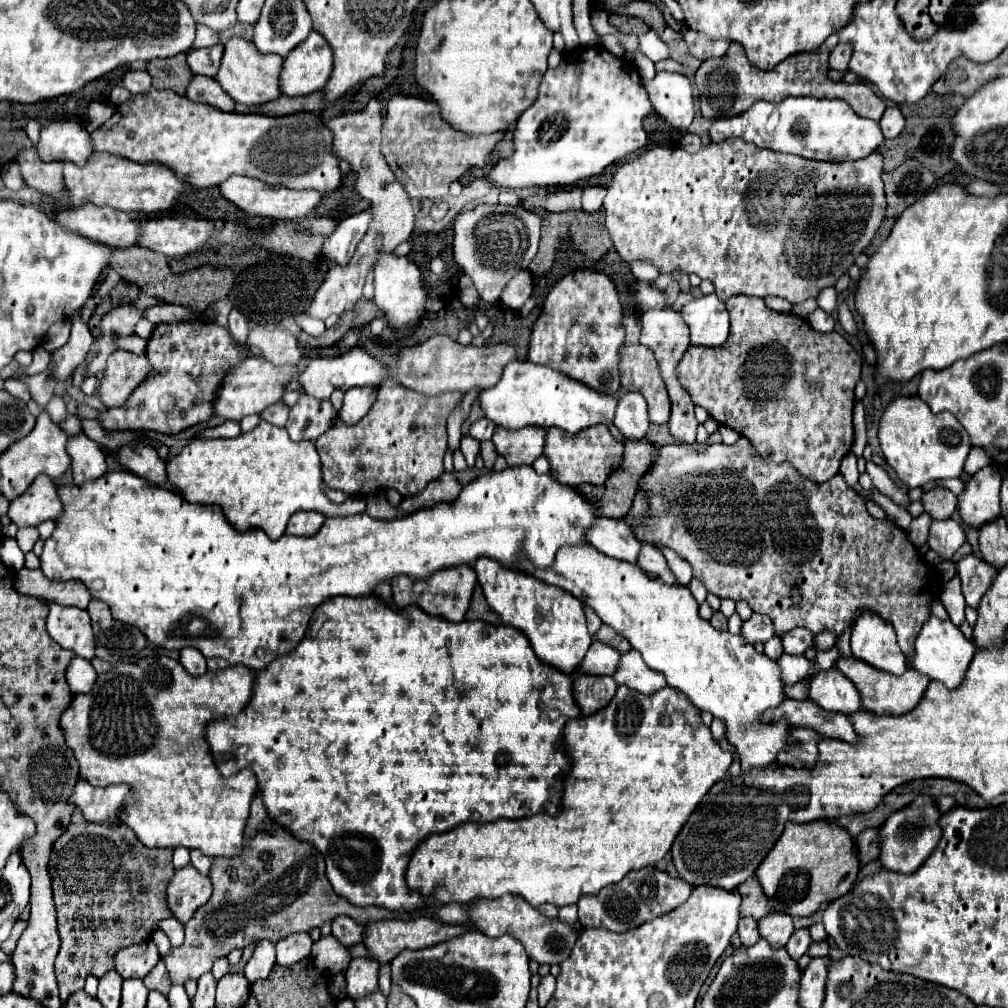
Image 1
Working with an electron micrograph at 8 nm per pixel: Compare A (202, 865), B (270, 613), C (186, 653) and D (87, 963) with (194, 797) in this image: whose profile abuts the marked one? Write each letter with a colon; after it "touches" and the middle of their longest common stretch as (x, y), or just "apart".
A: touches (202, 852)
B: touches (242, 666)
C: touches (188, 671)
D: touches (140, 841)

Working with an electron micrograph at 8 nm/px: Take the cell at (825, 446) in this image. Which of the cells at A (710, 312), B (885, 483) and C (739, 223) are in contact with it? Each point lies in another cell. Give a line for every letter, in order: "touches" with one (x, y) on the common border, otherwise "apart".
A: touches (728, 332)
B: apart
C: touches (745, 294)

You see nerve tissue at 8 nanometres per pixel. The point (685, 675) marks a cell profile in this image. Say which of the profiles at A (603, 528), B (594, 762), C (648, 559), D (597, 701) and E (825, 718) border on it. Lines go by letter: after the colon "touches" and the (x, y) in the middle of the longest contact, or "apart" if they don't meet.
A: touches (610, 555)
B: touches (685, 695)
C: touches (655, 576)
D: apart
E: touches (777, 720)

